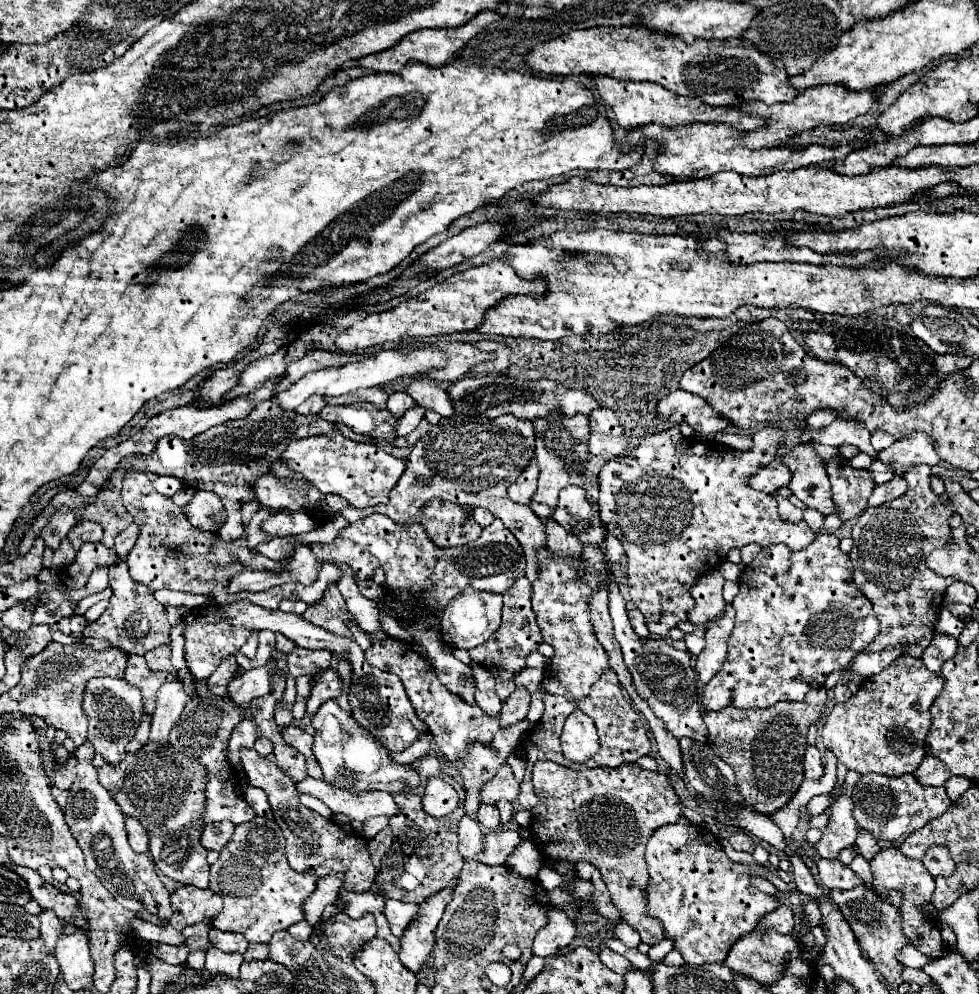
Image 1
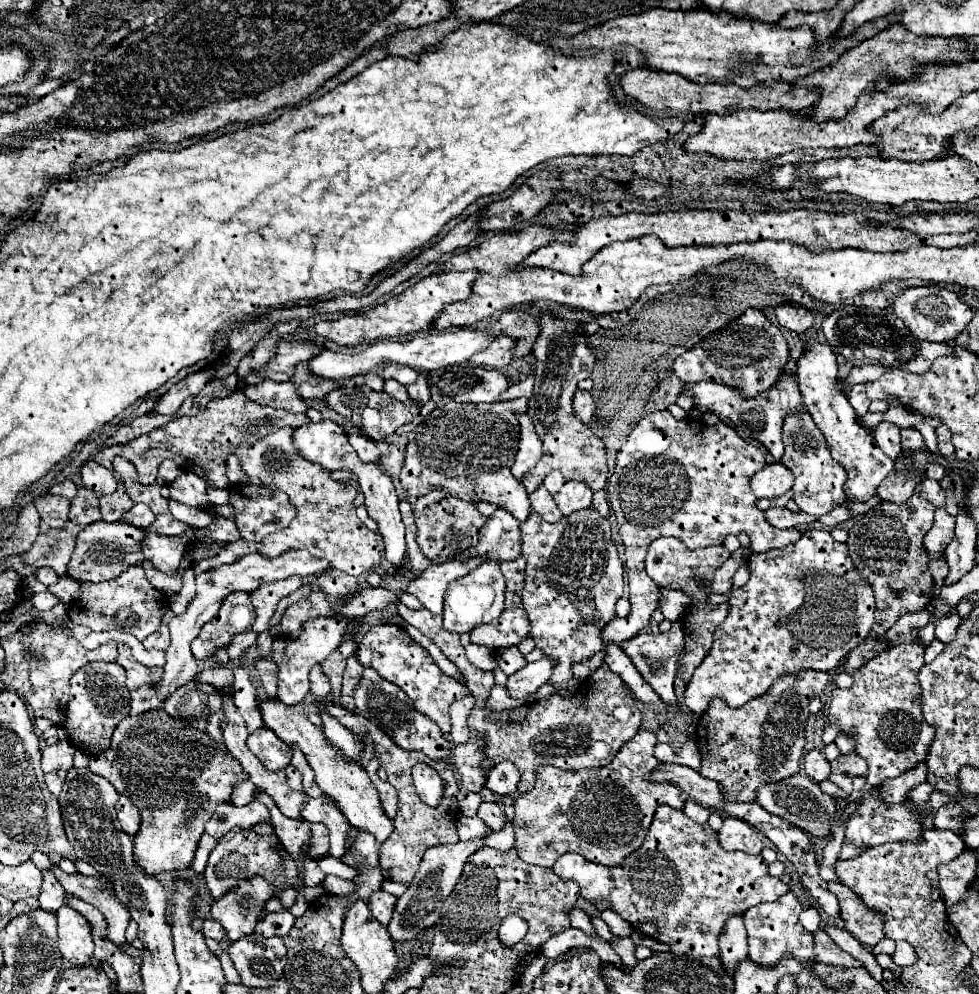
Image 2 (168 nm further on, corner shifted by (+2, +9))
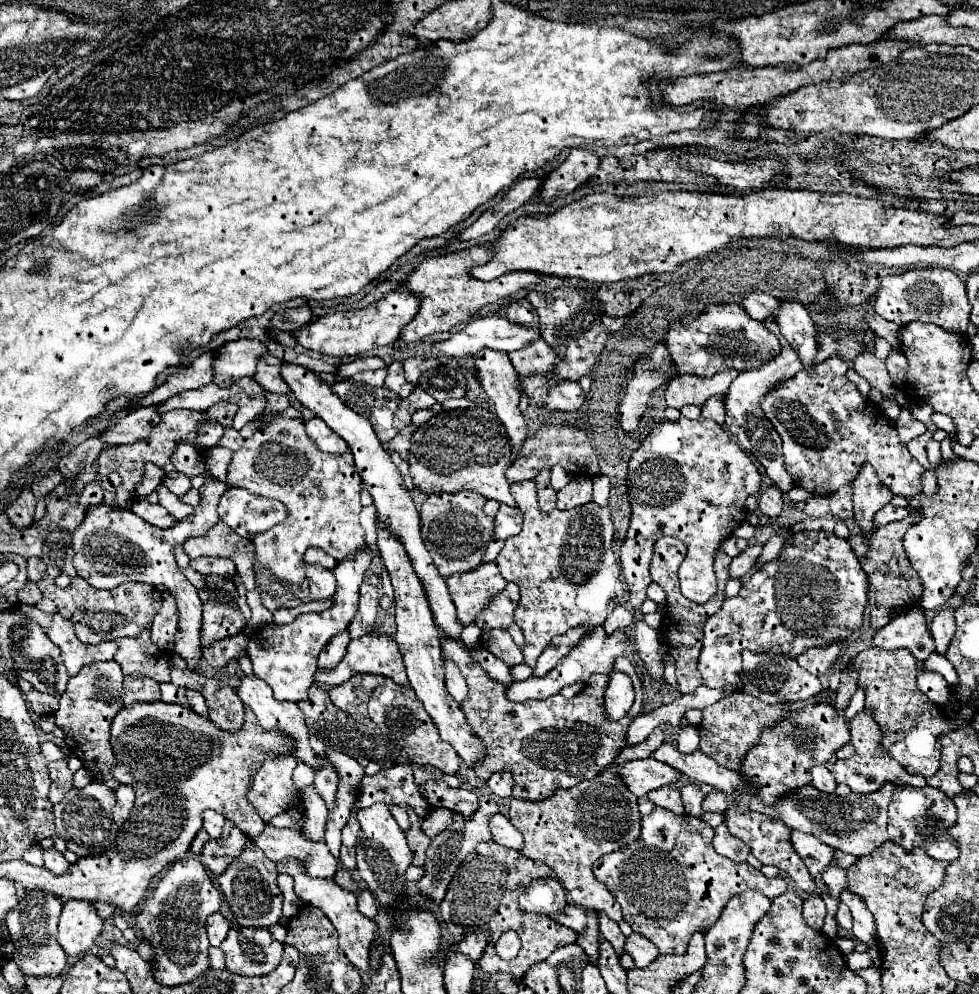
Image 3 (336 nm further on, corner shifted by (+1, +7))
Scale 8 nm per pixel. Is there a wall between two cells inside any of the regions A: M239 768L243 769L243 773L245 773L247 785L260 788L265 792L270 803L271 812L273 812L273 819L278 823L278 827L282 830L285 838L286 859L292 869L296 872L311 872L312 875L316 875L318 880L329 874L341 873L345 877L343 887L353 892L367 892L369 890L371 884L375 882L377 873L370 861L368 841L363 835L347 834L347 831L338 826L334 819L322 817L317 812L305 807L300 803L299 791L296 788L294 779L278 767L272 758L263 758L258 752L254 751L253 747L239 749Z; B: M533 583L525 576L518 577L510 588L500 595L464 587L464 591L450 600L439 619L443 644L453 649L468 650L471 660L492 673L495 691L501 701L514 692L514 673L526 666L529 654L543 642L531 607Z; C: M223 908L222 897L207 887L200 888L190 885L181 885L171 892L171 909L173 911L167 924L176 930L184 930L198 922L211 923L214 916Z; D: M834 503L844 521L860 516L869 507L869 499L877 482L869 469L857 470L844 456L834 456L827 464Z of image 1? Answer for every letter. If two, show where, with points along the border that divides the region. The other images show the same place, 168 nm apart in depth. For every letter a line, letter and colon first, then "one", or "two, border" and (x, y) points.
A: one
B: two, border (503, 595), (500, 623), (497, 629), (480, 645), (475, 645), (468, 650)
C: one
D: one

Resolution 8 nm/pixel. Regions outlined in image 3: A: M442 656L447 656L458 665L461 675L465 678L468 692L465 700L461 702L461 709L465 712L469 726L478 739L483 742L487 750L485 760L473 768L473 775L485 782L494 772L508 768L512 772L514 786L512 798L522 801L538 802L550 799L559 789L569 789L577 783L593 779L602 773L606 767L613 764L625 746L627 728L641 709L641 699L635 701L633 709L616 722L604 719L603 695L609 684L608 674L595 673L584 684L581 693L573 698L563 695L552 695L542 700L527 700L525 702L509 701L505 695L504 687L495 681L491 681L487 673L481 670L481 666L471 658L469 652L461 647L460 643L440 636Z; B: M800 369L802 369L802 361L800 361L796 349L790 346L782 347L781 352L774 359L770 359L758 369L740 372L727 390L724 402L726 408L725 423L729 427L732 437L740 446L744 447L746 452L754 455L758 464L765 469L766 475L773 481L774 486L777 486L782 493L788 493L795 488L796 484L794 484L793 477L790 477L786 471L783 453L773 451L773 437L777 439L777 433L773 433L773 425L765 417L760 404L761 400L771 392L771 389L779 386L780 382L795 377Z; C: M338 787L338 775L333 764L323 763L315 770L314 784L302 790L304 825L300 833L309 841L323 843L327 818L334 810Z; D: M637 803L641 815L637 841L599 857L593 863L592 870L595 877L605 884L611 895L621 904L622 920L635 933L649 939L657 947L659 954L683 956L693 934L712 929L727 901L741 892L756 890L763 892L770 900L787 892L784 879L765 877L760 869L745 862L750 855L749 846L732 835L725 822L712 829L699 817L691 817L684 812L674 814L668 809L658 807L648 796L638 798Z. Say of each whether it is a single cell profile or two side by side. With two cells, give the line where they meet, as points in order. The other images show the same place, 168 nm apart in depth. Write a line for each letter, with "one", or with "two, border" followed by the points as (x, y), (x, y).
A: one
B: one
C: two, border (314, 784), (323, 798), (330, 812)
D: two, border (714, 829), (711, 841), (714, 850), (735, 863), (744, 862)

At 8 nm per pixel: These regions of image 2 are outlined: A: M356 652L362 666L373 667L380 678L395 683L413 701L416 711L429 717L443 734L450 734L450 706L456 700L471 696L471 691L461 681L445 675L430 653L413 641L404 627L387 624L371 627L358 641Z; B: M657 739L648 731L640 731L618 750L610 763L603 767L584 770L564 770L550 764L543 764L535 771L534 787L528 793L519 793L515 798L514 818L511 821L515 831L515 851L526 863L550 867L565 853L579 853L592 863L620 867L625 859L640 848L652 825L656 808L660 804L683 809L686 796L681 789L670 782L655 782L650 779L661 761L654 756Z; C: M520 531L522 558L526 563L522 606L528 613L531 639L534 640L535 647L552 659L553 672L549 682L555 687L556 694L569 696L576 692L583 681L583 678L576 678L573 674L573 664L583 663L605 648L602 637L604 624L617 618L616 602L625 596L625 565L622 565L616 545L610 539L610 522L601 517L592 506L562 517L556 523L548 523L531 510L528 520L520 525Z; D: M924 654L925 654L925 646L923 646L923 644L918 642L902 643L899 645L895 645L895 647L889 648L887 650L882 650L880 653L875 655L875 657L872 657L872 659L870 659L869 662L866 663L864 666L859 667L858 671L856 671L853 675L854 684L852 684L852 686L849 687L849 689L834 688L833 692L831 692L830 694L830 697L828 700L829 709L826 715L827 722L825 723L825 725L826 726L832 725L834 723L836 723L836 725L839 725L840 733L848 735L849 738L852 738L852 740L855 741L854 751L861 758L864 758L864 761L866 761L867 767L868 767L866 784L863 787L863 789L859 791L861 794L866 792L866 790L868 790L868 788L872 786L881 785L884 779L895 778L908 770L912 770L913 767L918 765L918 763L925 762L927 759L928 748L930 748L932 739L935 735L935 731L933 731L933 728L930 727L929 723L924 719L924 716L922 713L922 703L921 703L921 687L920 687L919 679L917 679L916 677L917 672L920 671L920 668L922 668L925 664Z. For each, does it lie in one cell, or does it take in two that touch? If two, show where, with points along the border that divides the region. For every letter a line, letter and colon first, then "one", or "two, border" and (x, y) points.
A: one
B: one
C: one
D: one

